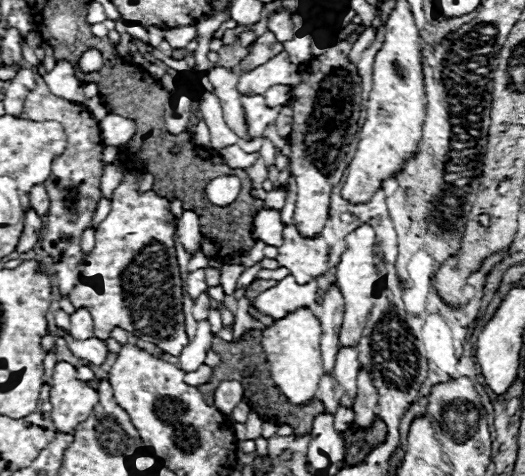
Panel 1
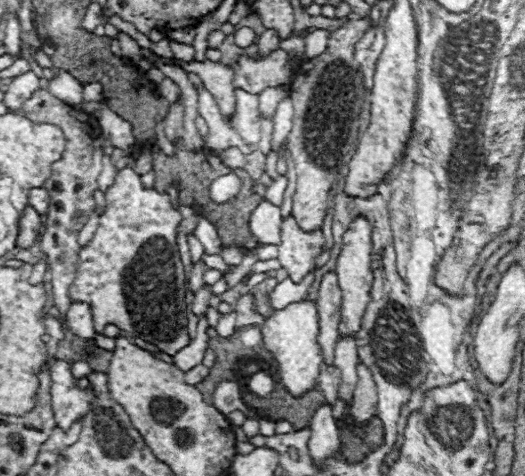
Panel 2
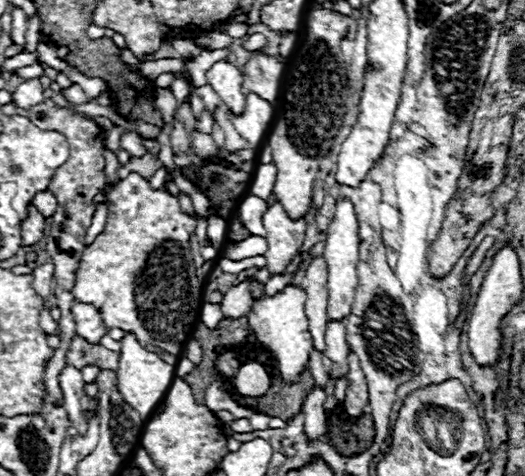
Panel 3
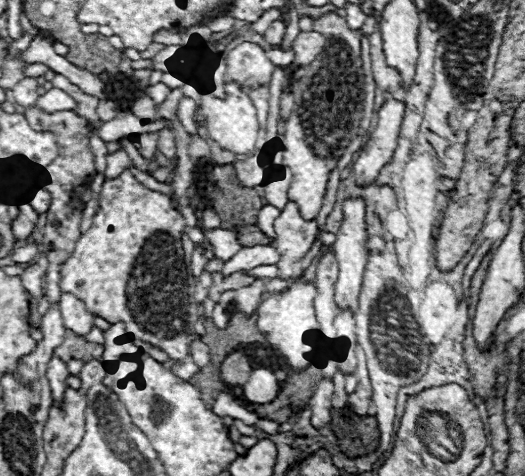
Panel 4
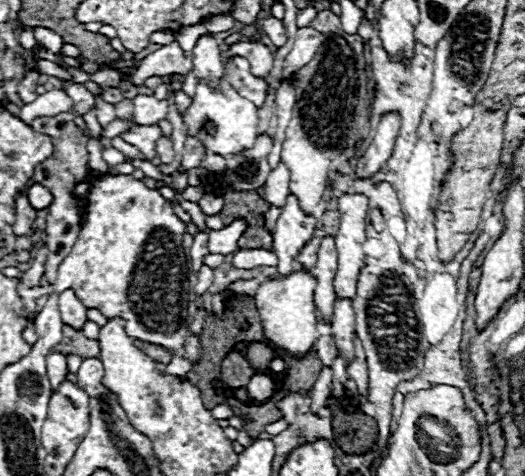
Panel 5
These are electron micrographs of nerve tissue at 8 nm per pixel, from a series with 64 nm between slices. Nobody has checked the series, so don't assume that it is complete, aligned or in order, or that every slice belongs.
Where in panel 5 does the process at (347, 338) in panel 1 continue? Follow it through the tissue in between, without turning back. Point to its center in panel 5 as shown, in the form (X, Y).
(350, 236)

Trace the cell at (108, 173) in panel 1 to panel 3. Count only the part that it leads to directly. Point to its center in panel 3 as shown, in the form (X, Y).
(111, 163)

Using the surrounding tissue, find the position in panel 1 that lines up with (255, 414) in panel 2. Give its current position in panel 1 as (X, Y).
(255, 414)

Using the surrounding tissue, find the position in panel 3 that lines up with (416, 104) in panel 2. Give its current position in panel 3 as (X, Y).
(405, 99)

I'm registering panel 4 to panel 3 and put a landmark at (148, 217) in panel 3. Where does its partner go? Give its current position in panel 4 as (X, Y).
(140, 213)

